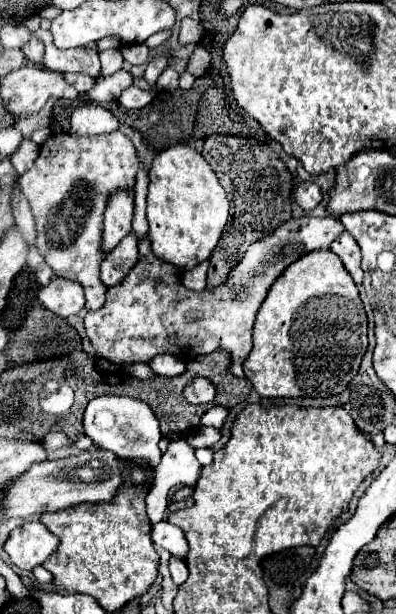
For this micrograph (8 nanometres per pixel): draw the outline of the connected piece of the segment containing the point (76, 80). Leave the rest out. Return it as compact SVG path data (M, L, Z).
M64 74L64 78L66 78L66 82L68 84L72 84L78 92L86 92L86 90L90 90L92 86L94 86L94 78L90 78L90 76L84 76L84 74Z

